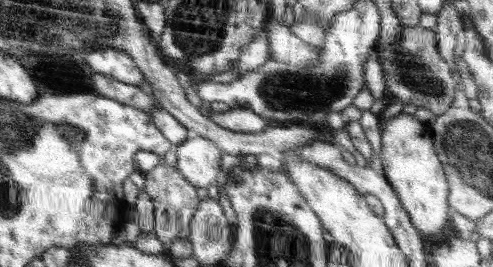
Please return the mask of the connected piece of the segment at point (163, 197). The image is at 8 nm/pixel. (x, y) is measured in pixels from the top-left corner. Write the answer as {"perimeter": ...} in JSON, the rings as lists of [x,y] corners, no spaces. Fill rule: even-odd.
{"perimeter":[[[167,163],[158,164],[153,170],[144,174],[144,177],[144,190],[151,197],[154,206],[153,233],[162,240],[165,248],[168,248],[175,240],[190,235],[190,222],[201,202],[197,195],[197,187],[187,182],[177,167],[169,166]]]}

